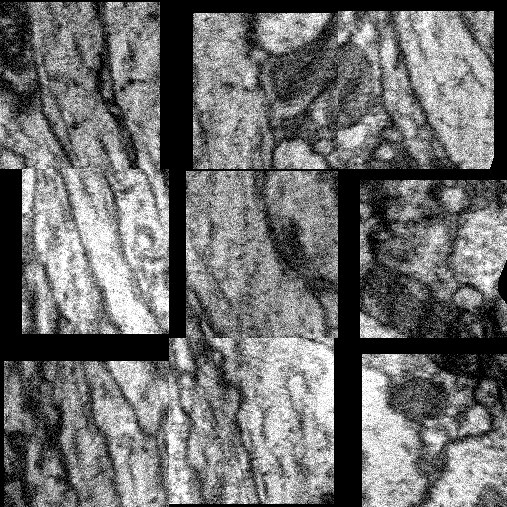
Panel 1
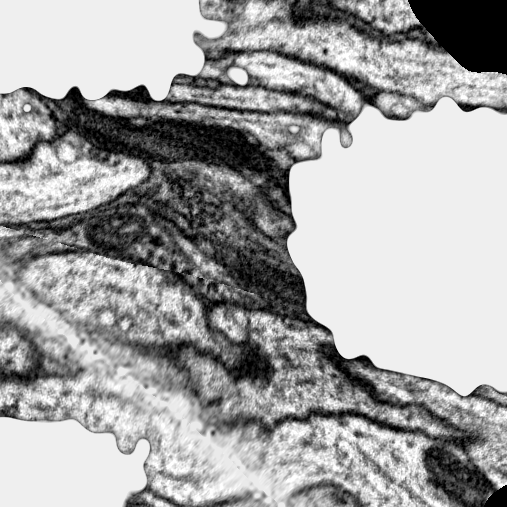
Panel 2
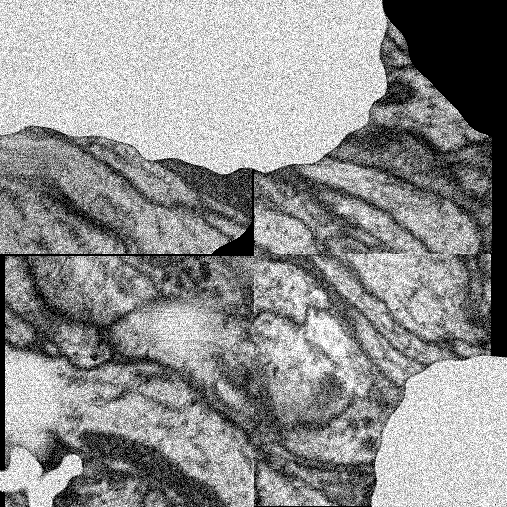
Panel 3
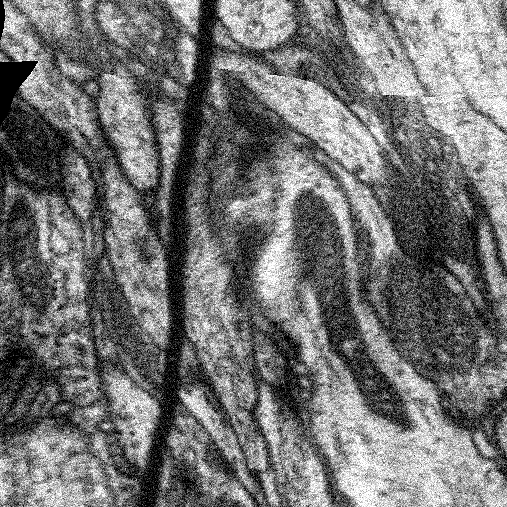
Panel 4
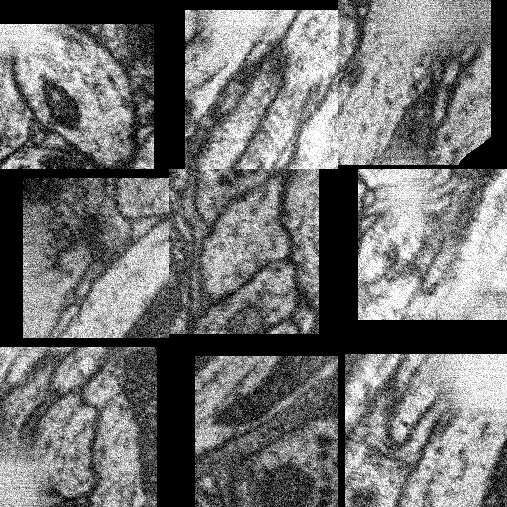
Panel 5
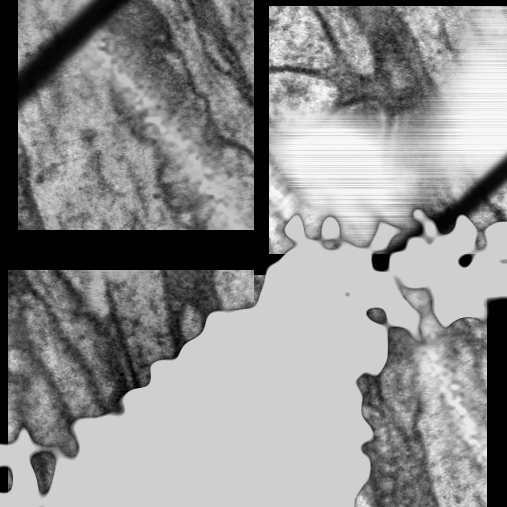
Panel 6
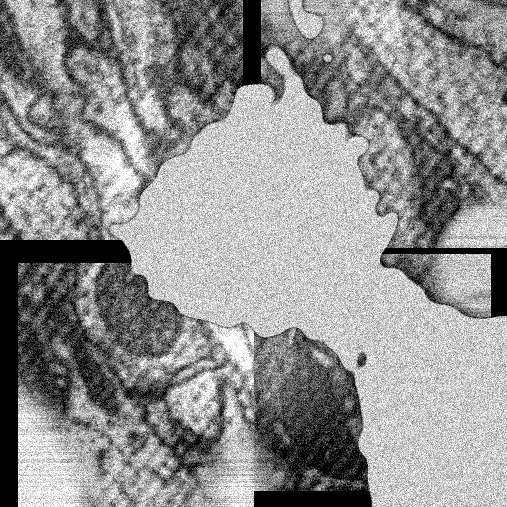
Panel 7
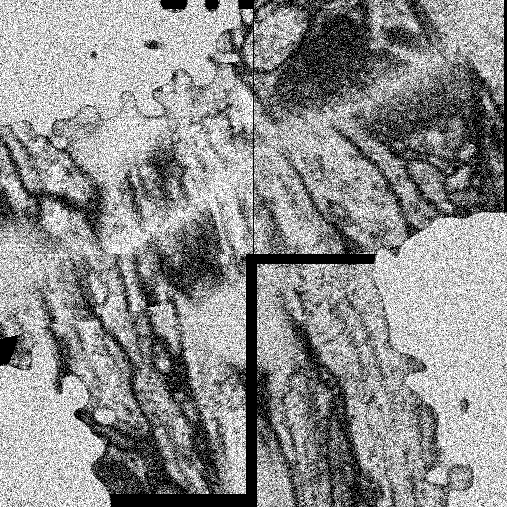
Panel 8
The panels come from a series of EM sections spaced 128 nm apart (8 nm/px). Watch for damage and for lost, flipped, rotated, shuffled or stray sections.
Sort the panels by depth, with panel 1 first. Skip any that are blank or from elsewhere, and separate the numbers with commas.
1, 8, 6, 4, 7, 2, 3, 5

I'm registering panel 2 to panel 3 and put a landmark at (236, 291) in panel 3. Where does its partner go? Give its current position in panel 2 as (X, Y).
(207, 258)

